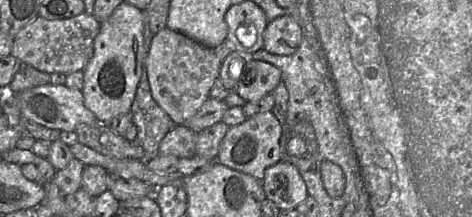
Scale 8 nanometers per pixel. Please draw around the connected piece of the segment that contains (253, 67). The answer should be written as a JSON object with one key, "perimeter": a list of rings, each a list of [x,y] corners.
{"perimeter":[[[247,56],[241,78],[235,91],[246,102],[259,101],[264,95],[272,93],[282,81],[279,68],[263,60]]]}

